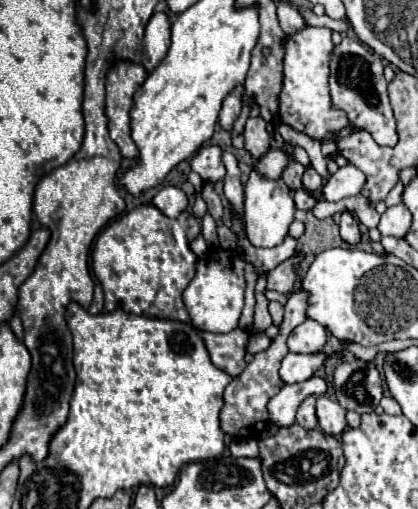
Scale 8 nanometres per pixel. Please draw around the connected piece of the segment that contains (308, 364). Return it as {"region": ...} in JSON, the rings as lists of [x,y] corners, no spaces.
{"region":[[[343,350],[333,352],[333,354],[323,354],[323,352],[317,352],[317,354],[295,354],[295,352],[287,352],[287,356],[283,358],[279,374],[281,374],[285,384],[295,384],[295,382],[309,380],[319,368],[323,368],[323,364],[331,356],[343,358]]]}

